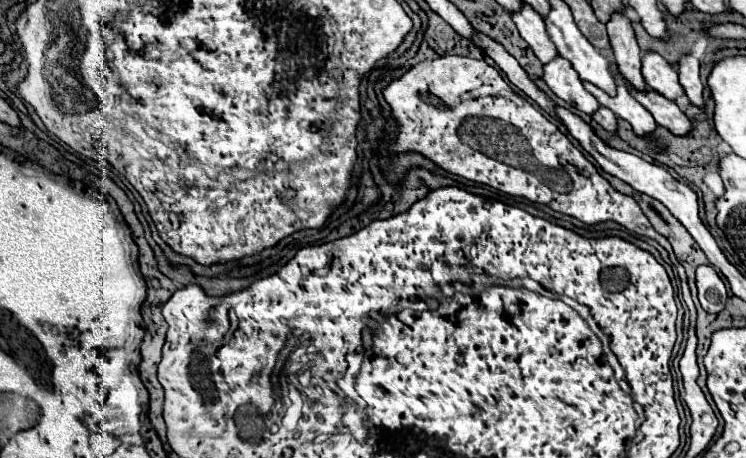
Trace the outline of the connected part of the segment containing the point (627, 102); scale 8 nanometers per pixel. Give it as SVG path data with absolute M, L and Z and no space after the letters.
M583 81L583 85L591 95L595 95L595 99L601 105L609 107L617 117L629 121L637 135L647 135L657 127L651 113L643 105L639 105L639 101L627 91L627 87L623 83L617 85L617 95L615 97L607 97L607 93L603 93L603 89L591 85L589 81Z

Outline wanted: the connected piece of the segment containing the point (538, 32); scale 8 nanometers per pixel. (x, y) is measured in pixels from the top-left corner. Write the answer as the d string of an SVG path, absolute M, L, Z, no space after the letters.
M523 1L523 9L519 9L519 13L511 13L511 17L513 17L513 23L517 25L521 37L531 45L531 49L535 51L539 61L549 63L557 55L557 49L545 31L543 17L539 17L539 13L535 13L525 1Z

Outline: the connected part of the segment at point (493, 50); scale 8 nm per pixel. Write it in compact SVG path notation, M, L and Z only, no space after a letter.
M473 39L473 43L477 45L477 47L481 47L499 67L501 67L501 71L507 75L507 79L515 85L515 87L519 87L525 95L529 95L543 111L547 111L551 117L555 117L551 111L551 99L547 99L547 95L545 93L541 93L541 91L537 91L537 87L535 87L535 83L527 77L527 73L521 69L521 65L515 61L515 57L511 57L505 49L503 49L503 45L499 45L499 43L493 43L493 41L483 41L481 43L481 39Z

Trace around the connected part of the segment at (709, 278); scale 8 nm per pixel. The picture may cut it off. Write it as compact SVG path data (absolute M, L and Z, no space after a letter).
M711 265L697 267L697 289L699 301L707 313L723 311L723 305L727 305L727 289Z

